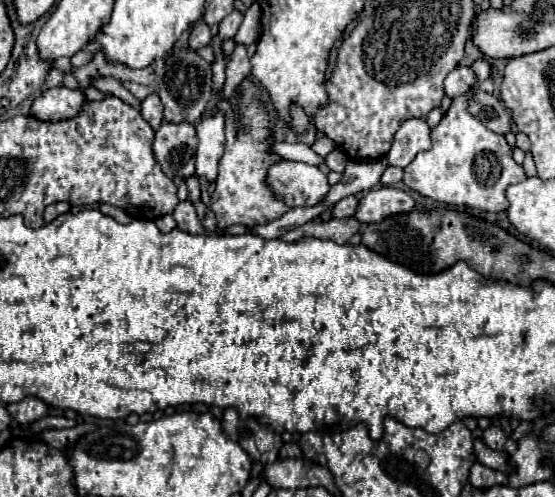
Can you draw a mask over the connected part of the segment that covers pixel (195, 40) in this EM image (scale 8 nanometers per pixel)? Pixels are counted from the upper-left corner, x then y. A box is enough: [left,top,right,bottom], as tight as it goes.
[188,22,212,50]

